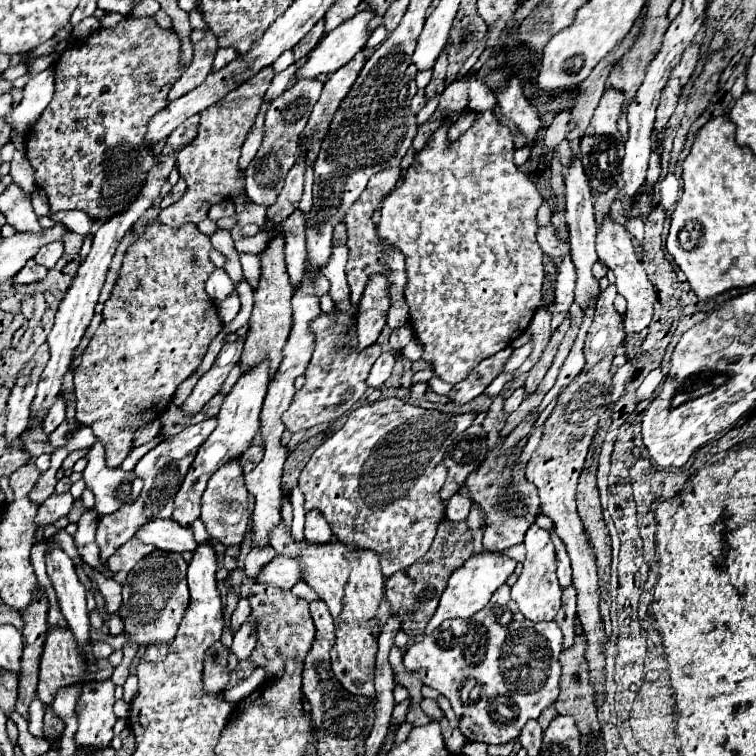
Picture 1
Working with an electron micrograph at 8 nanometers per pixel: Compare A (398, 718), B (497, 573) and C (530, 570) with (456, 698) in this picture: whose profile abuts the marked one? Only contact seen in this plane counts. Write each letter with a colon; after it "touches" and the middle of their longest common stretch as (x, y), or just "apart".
A: apart
B: touches (467, 617)
C: touches (522, 613)

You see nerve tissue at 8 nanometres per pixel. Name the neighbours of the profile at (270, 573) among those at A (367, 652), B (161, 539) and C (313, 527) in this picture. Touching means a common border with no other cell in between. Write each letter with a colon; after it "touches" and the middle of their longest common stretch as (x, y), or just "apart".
A: touches (296, 562)
B: apart
C: apart

